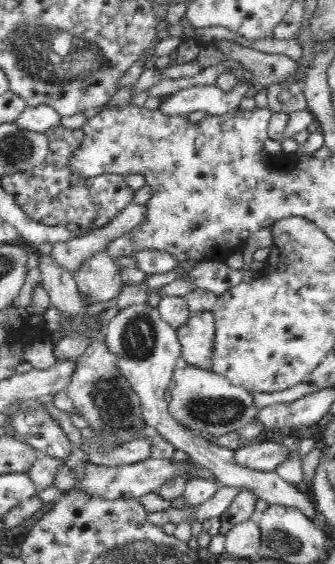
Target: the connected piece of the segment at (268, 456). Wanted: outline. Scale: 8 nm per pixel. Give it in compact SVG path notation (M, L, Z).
M260 439L234 451L235 463L260 471L275 471L289 450L277 442Z

